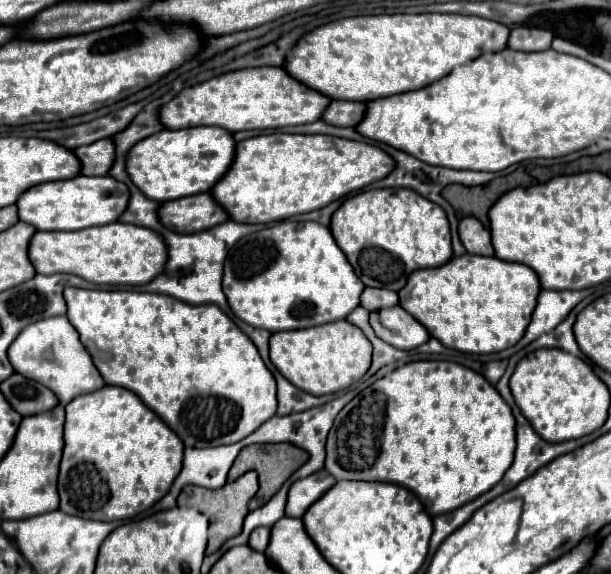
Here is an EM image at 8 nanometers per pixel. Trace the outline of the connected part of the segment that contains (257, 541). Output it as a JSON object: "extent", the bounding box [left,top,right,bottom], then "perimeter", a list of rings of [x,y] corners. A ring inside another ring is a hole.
{"extent":[248,526,270,552],"perimeter":[[[260,526],[260,528],[256,528],[256,530],[250,534],[250,542],[248,542],[248,544],[250,544],[254,550],[264,552],[266,546],[268,546],[268,540],[270,540],[270,528]]]}

